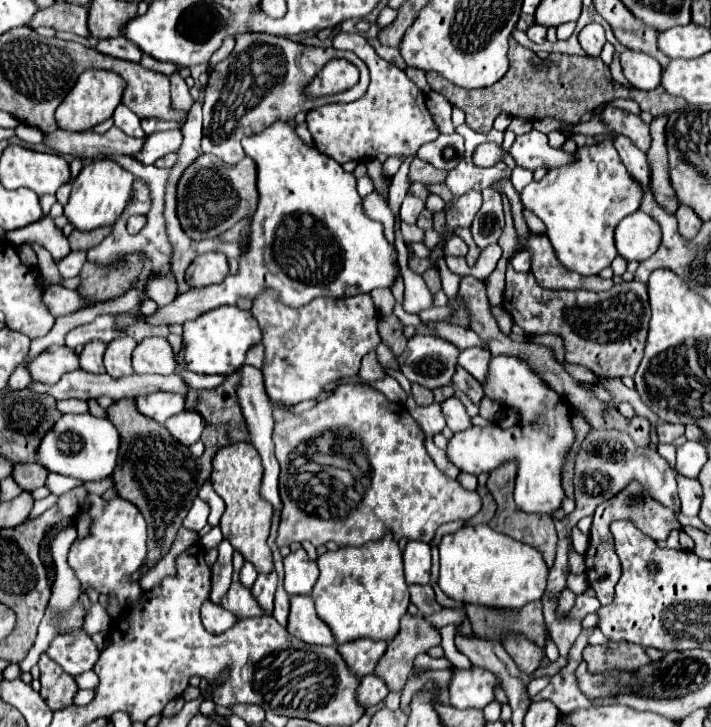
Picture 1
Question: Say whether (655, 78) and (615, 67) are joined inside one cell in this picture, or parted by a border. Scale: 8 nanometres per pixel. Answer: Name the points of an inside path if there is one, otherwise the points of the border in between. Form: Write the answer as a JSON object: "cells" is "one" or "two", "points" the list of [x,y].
{"cells":"two","points":[[620,53],[619,62],[621,62],[621,66],[623,67],[623,74],[625,75],[625,78],[627,78],[627,80],[630,82],[632,87]]}

